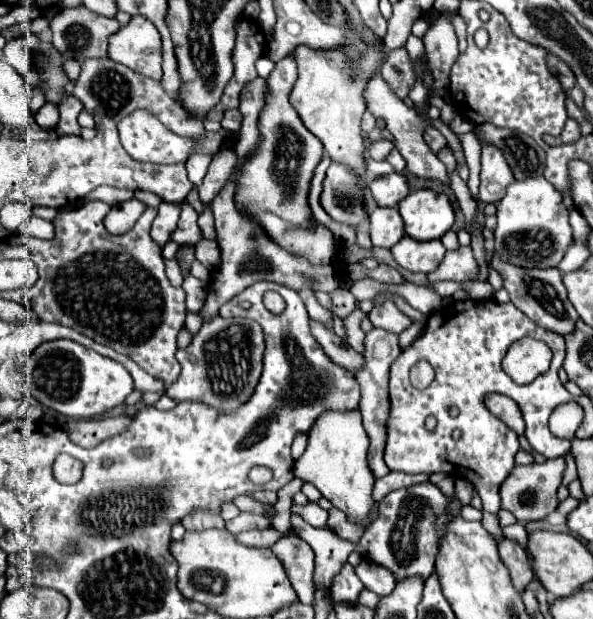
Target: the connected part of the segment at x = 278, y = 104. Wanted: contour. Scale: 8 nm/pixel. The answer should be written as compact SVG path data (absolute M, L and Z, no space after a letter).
M288 55L276 63L274 71L266 79L266 105L258 121L260 143L238 169L240 177L234 203L242 215L260 225L264 233L288 253L304 257L312 265L330 265L340 247L336 247L332 233L312 217L308 205L310 181L324 153L322 143L302 125L296 109L290 105L294 81L296 65Z

